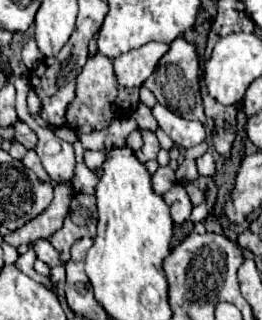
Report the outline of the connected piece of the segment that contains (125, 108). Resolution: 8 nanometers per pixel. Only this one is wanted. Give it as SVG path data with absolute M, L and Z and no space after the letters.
M100 53L88 59L82 73L78 75L76 97L66 111L66 125L76 133L92 133L110 125L118 117L126 117L132 113L134 103L138 101L138 89L120 87L112 69L112 61Z

